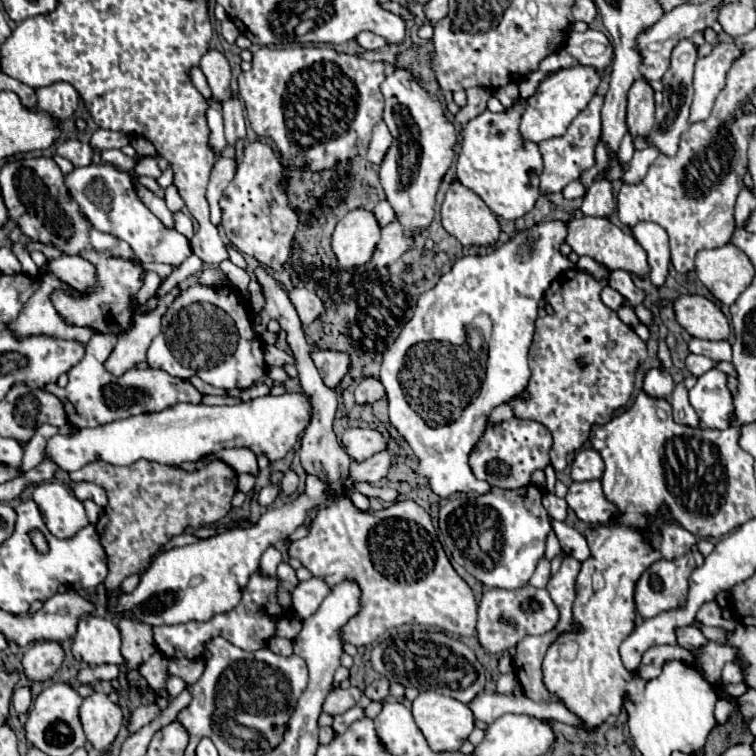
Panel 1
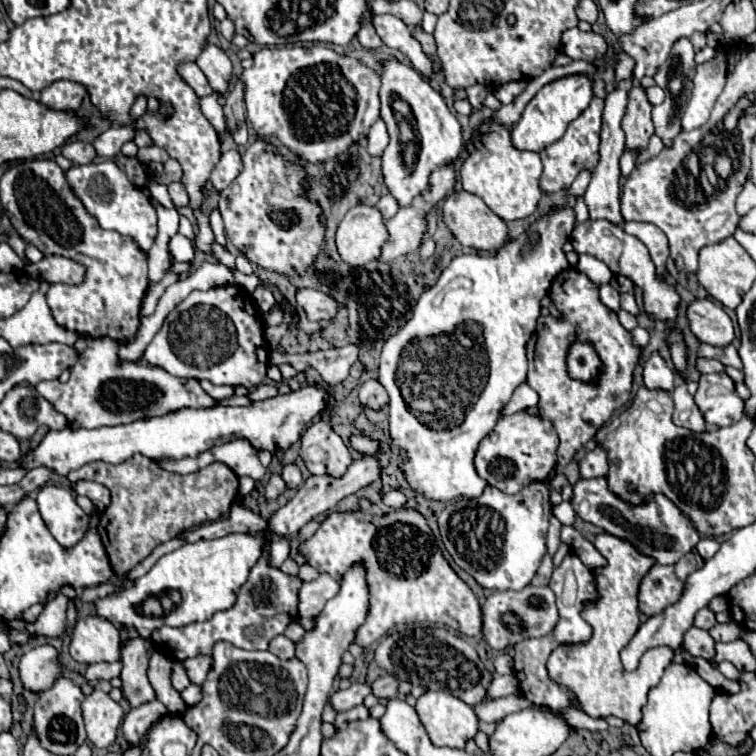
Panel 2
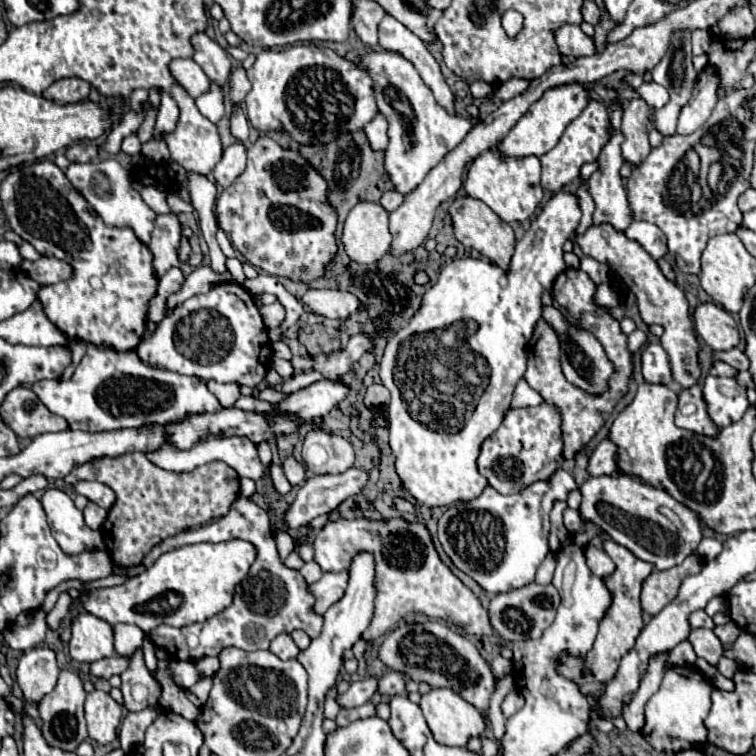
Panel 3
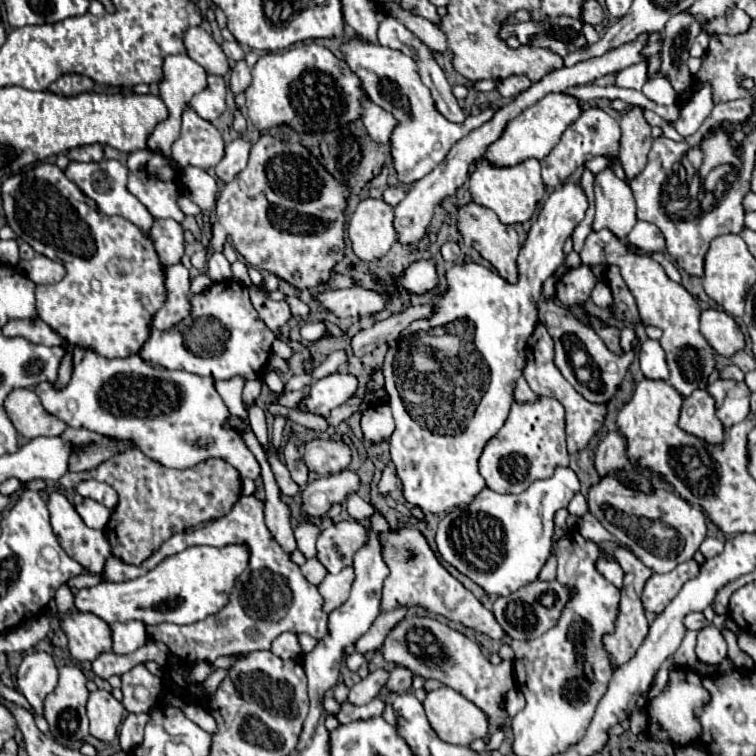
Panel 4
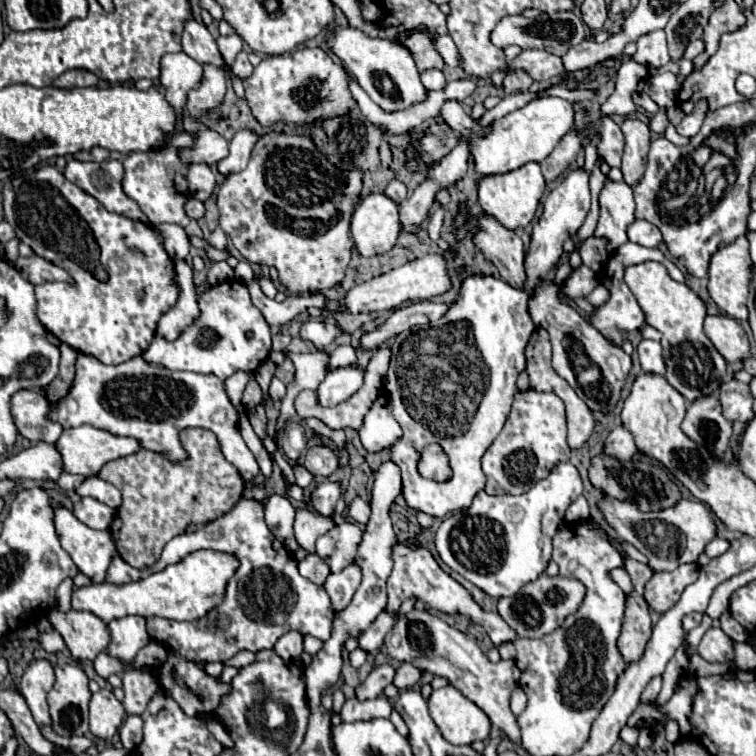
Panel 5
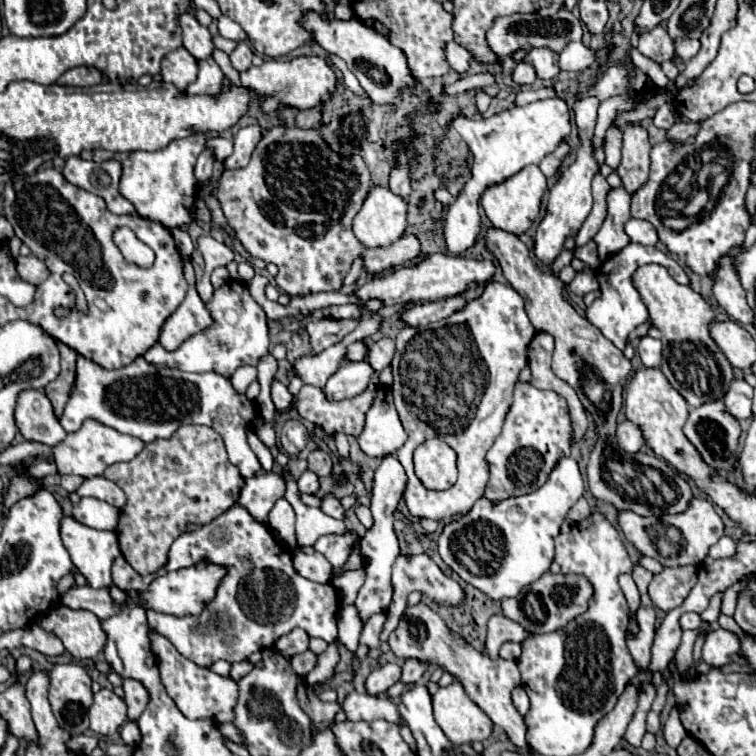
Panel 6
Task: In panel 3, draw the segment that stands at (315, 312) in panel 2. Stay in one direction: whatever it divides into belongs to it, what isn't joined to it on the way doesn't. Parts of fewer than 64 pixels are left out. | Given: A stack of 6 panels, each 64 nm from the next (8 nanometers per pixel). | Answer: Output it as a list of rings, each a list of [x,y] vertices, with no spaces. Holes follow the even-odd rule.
[[[308,290],[302,296],[302,302],[308,304],[316,314],[340,320],[346,320],[350,314],[360,312],[364,308],[362,300],[356,294],[336,290]]]

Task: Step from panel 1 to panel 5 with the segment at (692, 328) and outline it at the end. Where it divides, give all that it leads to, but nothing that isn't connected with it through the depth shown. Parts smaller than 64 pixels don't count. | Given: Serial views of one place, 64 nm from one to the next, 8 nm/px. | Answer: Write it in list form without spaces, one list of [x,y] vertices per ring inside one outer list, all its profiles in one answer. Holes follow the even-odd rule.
[[[706,316],[704,332],[726,358],[726,362],[744,362],[750,358],[750,342],[744,328],[730,316]]]

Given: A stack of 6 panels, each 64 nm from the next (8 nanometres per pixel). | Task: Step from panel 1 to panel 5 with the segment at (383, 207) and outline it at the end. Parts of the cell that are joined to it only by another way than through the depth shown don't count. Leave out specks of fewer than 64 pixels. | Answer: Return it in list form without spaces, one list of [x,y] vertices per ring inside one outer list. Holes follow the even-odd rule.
[[[392,180],[392,182],[388,184],[388,188],[384,190],[384,194],[386,194],[386,196],[390,196],[390,198],[394,198],[396,202],[404,202],[404,200],[408,198],[406,184],[404,184],[404,182],[400,182],[400,180]]]

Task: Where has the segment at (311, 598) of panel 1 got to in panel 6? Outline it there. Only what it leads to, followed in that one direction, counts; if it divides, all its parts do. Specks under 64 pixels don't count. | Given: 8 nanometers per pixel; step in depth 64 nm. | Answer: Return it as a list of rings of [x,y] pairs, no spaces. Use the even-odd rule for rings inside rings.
[[[356,570],[356,572],[350,572],[350,574],[334,576],[334,578],[330,580],[330,584],[338,590],[338,596],[340,596],[342,606],[352,604],[352,602],[356,600],[356,592],[358,592],[360,586],[364,584],[364,578],[366,578],[366,572],[364,572],[364,570]]]

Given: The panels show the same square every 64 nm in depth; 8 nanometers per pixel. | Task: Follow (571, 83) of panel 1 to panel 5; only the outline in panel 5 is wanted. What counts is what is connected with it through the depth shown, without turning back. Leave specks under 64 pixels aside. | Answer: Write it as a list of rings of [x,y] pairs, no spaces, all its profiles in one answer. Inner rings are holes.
[[[538,98],[520,110],[514,110],[490,124],[480,124],[472,120],[458,102],[446,102],[440,110],[446,124],[462,134],[462,138],[472,146],[474,170],[478,178],[508,174],[518,170],[528,162],[542,162],[562,140],[564,134],[572,130],[574,108],[572,102],[562,98]]]

